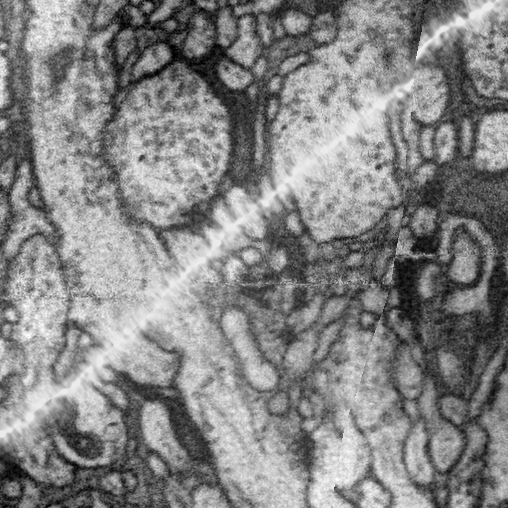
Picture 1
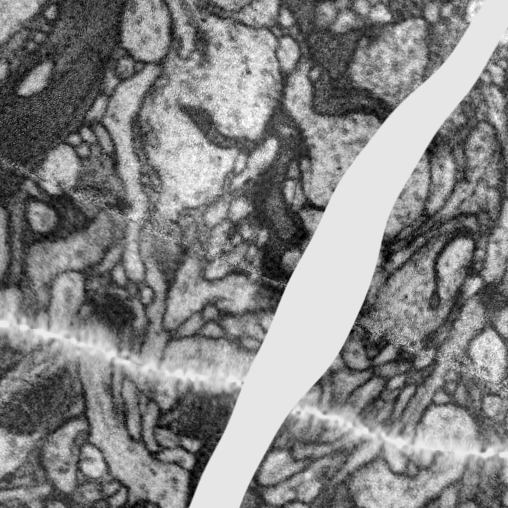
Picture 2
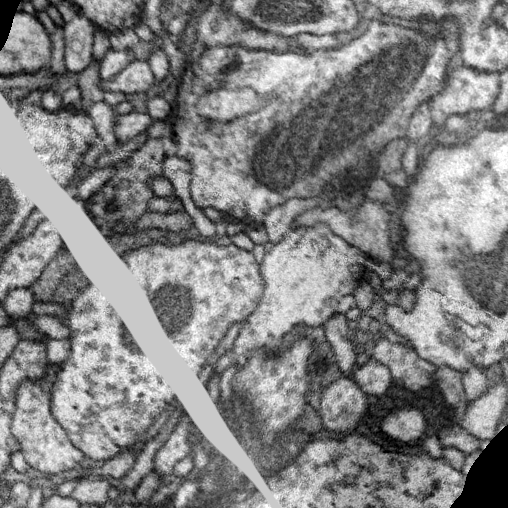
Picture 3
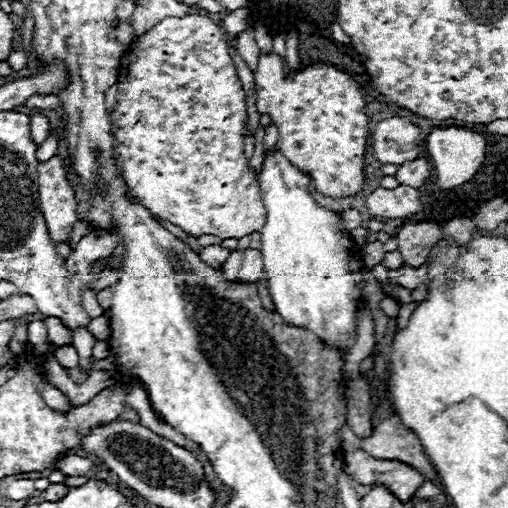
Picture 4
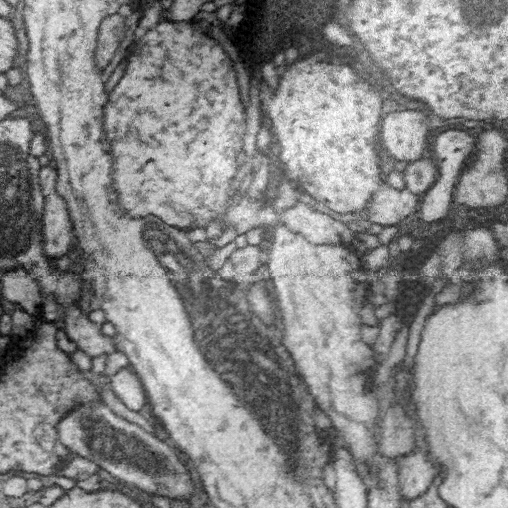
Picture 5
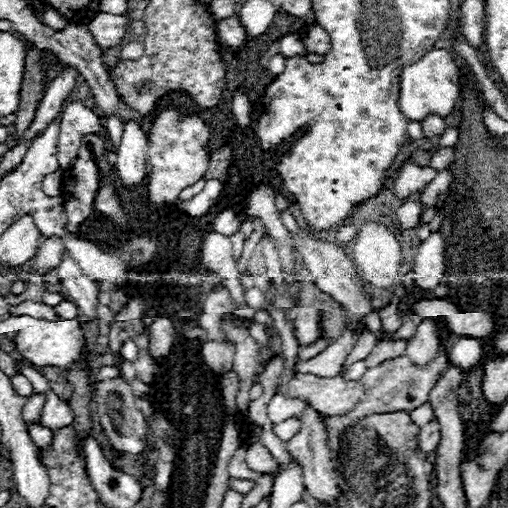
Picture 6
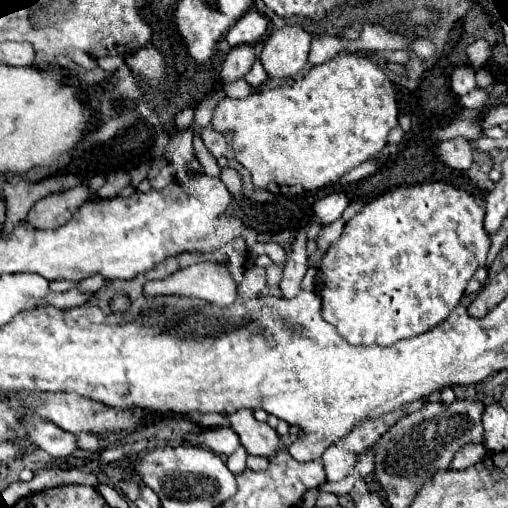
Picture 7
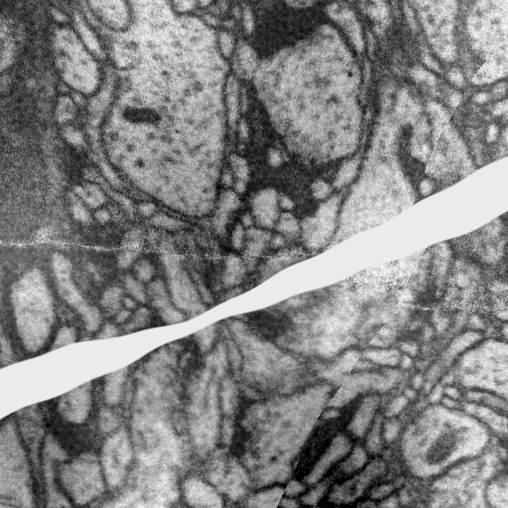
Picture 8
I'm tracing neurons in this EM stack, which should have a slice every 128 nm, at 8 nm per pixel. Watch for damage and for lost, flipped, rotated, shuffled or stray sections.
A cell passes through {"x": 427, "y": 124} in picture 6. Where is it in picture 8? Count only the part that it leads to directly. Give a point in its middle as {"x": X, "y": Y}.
{"x": 64, "y": 113}

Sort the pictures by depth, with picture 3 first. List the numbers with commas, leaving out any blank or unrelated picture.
3, 4, 5, 7, 1, 8, 2, 6

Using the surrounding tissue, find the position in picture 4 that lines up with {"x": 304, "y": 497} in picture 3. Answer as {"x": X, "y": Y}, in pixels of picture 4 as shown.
{"x": 396, "y": 49}

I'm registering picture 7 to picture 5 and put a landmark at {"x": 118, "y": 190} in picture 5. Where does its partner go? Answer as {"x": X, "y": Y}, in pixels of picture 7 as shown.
{"x": 376, "y": 340}

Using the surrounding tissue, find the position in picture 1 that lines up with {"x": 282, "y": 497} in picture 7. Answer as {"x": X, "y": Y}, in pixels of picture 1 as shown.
{"x": 19, "y": 372}

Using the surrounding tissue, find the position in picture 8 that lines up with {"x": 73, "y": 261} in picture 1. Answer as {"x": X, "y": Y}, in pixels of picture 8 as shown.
{"x": 425, "y": 272}

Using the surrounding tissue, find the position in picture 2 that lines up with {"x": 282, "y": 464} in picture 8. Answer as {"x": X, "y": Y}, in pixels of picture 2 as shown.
{"x": 157, "y": 430}

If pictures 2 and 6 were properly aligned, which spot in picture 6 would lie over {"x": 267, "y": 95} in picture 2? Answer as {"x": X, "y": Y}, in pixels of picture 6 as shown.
{"x": 277, "y": 108}

